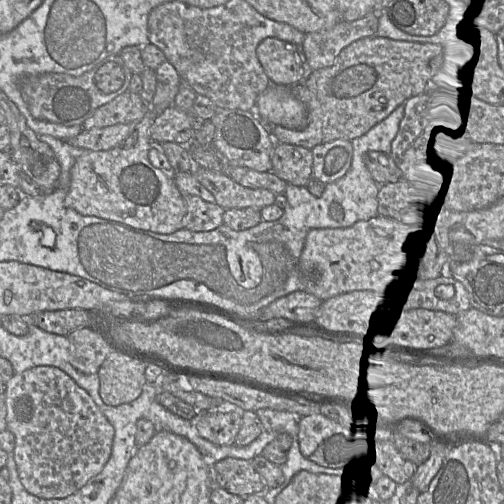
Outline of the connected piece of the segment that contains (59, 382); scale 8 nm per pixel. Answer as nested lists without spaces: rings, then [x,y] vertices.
[[[36,366],[15,373],[7,382],[5,398],[6,429],[15,436],[17,472],[29,493],[44,499],[65,498],[102,471],[111,455],[115,430],[91,396],[69,375],[54,366]]]

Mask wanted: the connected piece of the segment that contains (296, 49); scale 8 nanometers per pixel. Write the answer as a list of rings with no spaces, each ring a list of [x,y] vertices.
[[[278,38],[263,39],[256,56],[271,84],[294,86],[312,73],[301,46]]]

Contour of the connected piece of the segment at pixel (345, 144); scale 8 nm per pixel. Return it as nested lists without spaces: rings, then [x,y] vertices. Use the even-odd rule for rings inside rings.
[[[334,140],[316,145],[311,149],[312,177],[324,184],[328,184],[343,177],[349,170],[353,148],[349,140]]]

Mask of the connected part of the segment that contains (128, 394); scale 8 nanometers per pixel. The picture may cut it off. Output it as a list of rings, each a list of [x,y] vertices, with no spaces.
[[[112,351],[98,370],[99,393],[110,406],[136,400],[146,384],[146,363],[137,358]]]

